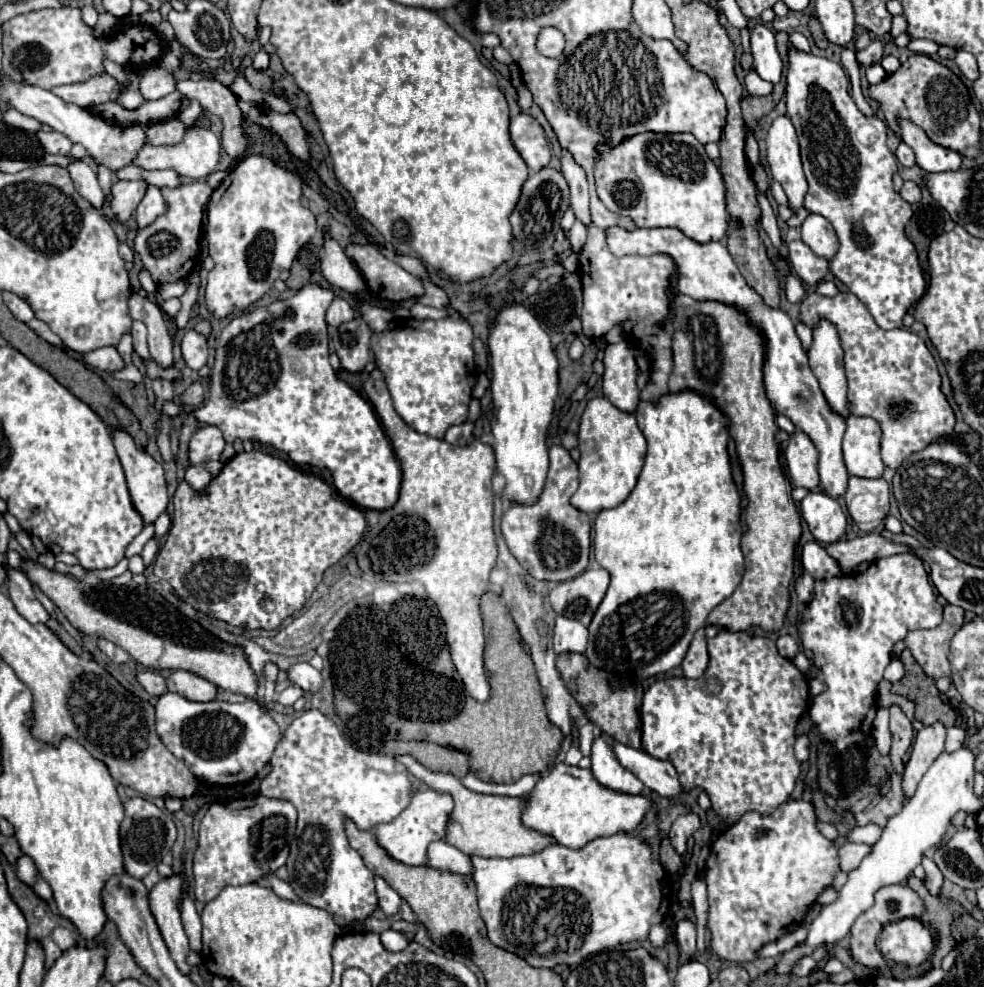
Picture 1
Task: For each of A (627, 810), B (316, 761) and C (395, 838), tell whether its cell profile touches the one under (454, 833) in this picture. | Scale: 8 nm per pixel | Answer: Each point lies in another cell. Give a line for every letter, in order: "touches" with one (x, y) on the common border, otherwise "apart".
A: touches (533, 827)
B: touches (404, 765)
C: touches (453, 807)

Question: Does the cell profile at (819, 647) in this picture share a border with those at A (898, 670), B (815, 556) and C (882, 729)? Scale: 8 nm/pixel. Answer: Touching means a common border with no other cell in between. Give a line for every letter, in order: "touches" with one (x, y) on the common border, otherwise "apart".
A: touches (885, 667)
B: touches (827, 577)
C: touches (873, 719)

